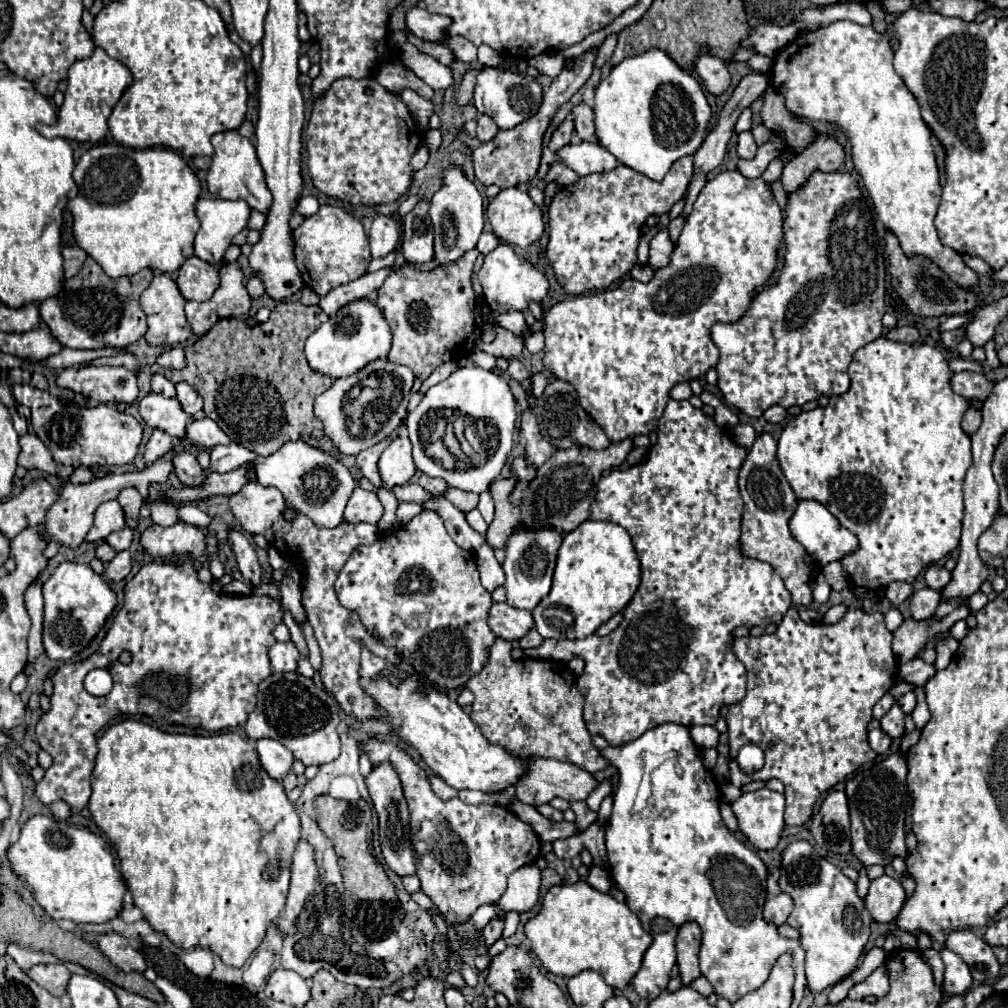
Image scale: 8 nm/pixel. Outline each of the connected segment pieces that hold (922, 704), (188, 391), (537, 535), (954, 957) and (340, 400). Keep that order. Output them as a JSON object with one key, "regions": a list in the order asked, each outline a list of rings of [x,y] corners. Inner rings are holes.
{"regions":[[[[916,688],[914,694],[916,694],[916,698],[918,698],[918,704],[916,704],[914,712],[912,712],[912,718],[914,718],[914,722],[916,722],[916,728],[922,730],[922,728],[926,726],[926,722],[930,720],[930,712],[928,712],[928,706],[926,706],[924,688]]],[[[178,382],[176,392],[178,392],[176,398],[178,398],[178,402],[180,402],[180,406],[182,406],[182,410],[186,414],[196,414],[198,410],[202,410],[202,400],[200,400],[198,392],[190,384]]],[[[524,524],[514,528],[514,532],[510,534],[508,544],[506,544],[506,560],[502,564],[502,568],[506,572],[504,588],[508,594],[508,604],[512,604],[514,608],[534,610],[536,604],[548,596],[560,544],[562,544],[562,532],[556,528],[544,526],[540,530],[530,530]]],[[[942,948],[940,958],[946,964],[946,974],[944,974],[944,990],[948,994],[966,994],[972,986],[972,974],[968,964],[952,950]]],[[[380,358],[380,360],[374,360],[374,362],[370,362],[368,366],[364,366],[362,370],[358,370],[356,374],[352,374],[352,376],[348,376],[348,378],[338,378],[338,380],[334,380],[334,384],[326,390],[326,392],[322,392],[318,398],[316,398],[316,402],[314,402],[314,412],[316,412],[316,416],[324,422],[324,432],[330,436],[330,440],[338,446],[338,450],[342,452],[342,454],[358,454],[360,450],[364,450],[364,448],[370,448],[370,446],[374,446],[374,444],[378,444],[380,440],[384,440],[388,434],[392,434],[398,426],[400,426],[400,422],[406,418],[406,408],[408,408],[408,402],[410,402],[410,390],[412,390],[412,384],[414,384],[414,372],[408,368],[408,366],[402,366],[402,364],[394,364],[394,362],[388,362],[386,358]],[[370,372],[386,372],[386,374],[390,374],[392,376],[392,380],[394,380],[394,386],[396,386],[396,390],[398,392],[394,392],[394,398],[392,398],[392,402],[390,402],[390,414],[386,414],[386,416],[376,416],[376,420],[368,420],[368,422],[354,422],[354,420],[348,420],[346,418],[346,412],[344,412],[344,396],[346,396],[346,392],[354,386],[354,384],[358,384],[364,376],[368,376]]]]}

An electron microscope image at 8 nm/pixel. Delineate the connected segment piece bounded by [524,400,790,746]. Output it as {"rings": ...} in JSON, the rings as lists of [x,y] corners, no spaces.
{"rings":[[[668,400],[666,410],[664,410],[662,418],[658,420],[658,440],[656,440],[656,444],[650,446],[648,460],[642,464],[636,464],[628,470],[610,470],[610,474],[602,476],[598,482],[598,492],[592,502],[590,520],[608,520],[608,522],[620,524],[622,528],[628,530],[632,544],[638,552],[640,566],[642,566],[640,588],[638,588],[636,596],[630,600],[630,604],[624,608],[624,620],[608,636],[600,638],[600,636],[592,634],[582,640],[544,640],[544,644],[540,644],[538,648],[526,650],[524,654],[530,658],[542,658],[542,660],[552,658],[552,660],[568,662],[574,656],[580,656],[584,660],[584,672],[578,678],[578,690],[586,698],[586,704],[584,704],[586,728],[590,730],[590,734],[604,736],[610,746],[624,746],[628,742],[634,742],[644,732],[652,730],[656,726],[668,724],[668,722],[684,724],[688,728],[696,726],[696,724],[714,726],[718,720],[720,708],[742,700],[744,692],[746,692],[746,668],[744,668],[744,664],[740,664],[740,660],[736,660],[736,656],[732,654],[732,648],[730,648],[732,640],[734,640],[732,630],[738,626],[746,626],[746,628],[762,626],[764,628],[770,624],[780,624],[780,620],[784,618],[784,614],[790,608],[790,592],[786,590],[784,582],[774,572],[774,568],[766,562],[760,562],[760,560],[748,560],[748,558],[740,556],[740,550],[738,550],[740,520],[742,520],[742,510],[744,510],[744,502],[740,500],[740,492],[738,492],[738,472],[740,472],[740,464],[744,462],[744,456],[746,456],[746,448],[736,444],[730,438],[730,434],[722,426],[716,424],[716,420],[712,416],[706,416],[700,408],[690,406],[688,400]]]}

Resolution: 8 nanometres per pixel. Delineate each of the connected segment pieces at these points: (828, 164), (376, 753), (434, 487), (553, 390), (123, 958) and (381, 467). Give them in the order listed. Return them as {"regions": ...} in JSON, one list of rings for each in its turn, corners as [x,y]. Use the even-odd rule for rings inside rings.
{"regions":[[[[818,136],[800,156],[794,156],[782,170],[782,176],[780,176],[780,182],[784,186],[784,192],[786,194],[794,194],[798,192],[806,182],[808,178],[820,170],[820,172],[836,172],[840,168],[840,164],[844,162],[844,150],[842,146],[832,138],[832,136]]],[[[372,738],[360,748],[368,752],[374,766],[390,760],[396,768],[410,808],[416,876],[422,882],[422,892],[430,896],[448,924],[468,922],[482,904],[496,904],[504,894],[506,878],[514,870],[538,860],[540,838],[530,824],[524,824],[508,808],[496,804],[464,804],[460,798],[444,802],[432,792],[424,770],[394,744]]],[[[422,474],[420,476],[420,480],[418,480],[418,484],[422,486],[422,488],[426,488],[428,492],[432,492],[432,494],[442,494],[444,490],[446,490],[446,484],[444,484],[444,480],[440,480],[440,478],[430,478],[430,476],[426,476],[426,474]]],[[[552,380],[542,398],[538,398],[538,406],[536,406],[536,416],[538,416],[538,424],[540,424],[540,432],[542,436],[554,446],[554,448],[570,448],[570,446],[588,446],[588,448],[606,448],[610,444],[606,432],[584,412],[584,408],[578,402],[578,394],[574,390],[574,386],[566,380]]],[[[100,934],[100,942],[98,942],[100,952],[112,962],[116,964],[120,970],[124,972],[144,972],[146,970],[146,962],[142,958],[142,954],[138,950],[134,950],[128,940],[120,934]]],[[[398,436],[390,442],[378,460],[378,472],[388,490],[406,484],[414,476],[416,466],[412,462],[412,444],[408,436]]]]}

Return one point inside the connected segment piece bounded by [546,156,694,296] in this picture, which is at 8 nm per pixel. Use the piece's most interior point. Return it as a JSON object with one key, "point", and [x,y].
{"point":[595,224]}

